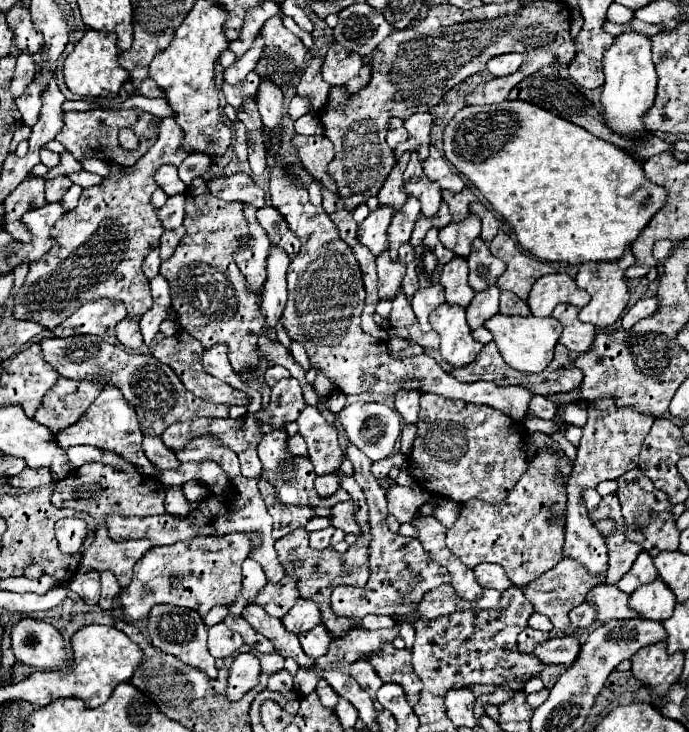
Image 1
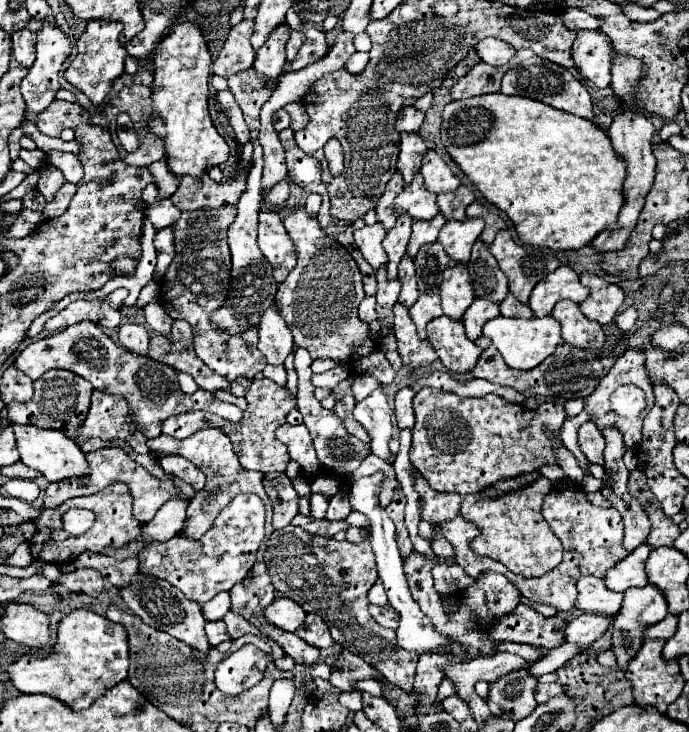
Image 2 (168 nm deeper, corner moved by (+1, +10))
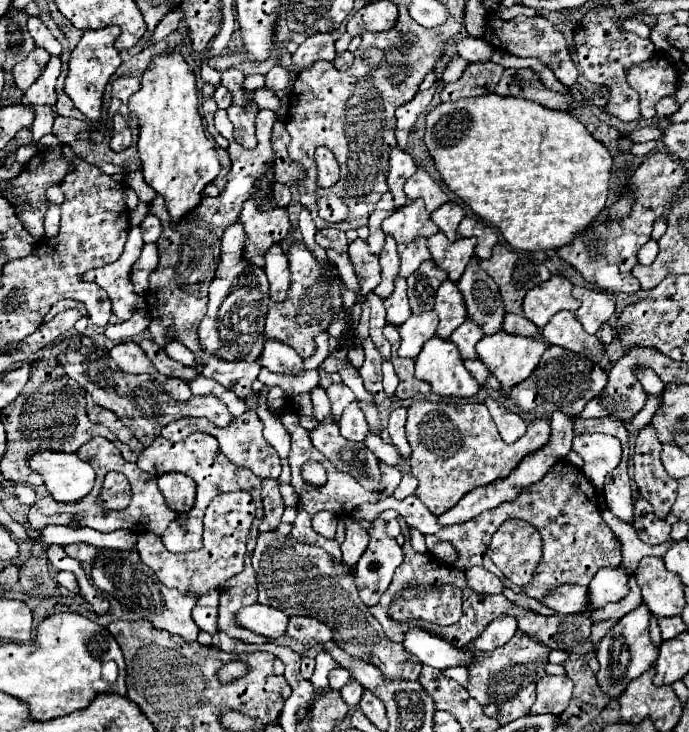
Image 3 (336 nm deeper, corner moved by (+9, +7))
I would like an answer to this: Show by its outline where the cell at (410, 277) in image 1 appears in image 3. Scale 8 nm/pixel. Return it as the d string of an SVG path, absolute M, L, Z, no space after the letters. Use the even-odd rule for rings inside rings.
M396 278L394 280L394 292L388 300L384 300L386 304L386 320L388 324L400 326L404 324L404 320L408 320L410 306L408 306L408 296L406 296L406 280L404 278Z

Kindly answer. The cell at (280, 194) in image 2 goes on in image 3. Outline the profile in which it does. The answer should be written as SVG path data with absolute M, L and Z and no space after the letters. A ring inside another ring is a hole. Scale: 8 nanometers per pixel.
M274 184L272 186L272 190L274 190L274 200L276 200L276 204L278 206L288 206L290 204L290 200L292 200L292 194L290 194L290 188L286 186L286 184Z

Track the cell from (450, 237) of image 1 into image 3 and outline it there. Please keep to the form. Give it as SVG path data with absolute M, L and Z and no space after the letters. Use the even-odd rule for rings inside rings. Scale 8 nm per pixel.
M442 232L428 238L428 250L432 254L432 260L438 268L448 272L448 278L452 282L458 282L458 278L462 276L468 260L474 256L474 246L476 238L458 238L456 242L448 242Z

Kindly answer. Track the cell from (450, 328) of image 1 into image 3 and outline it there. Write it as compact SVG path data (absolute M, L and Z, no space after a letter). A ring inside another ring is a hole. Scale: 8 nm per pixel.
M438 336L430 338L416 358L416 378L428 382L438 396L472 398L480 390L476 380L464 368L456 344L440 340Z

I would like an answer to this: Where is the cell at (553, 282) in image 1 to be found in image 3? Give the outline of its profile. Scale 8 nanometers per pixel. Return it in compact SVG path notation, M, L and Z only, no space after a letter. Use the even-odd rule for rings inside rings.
M552 276L548 282L532 288L524 296L524 316L532 320L538 328L544 328L548 320L560 312L570 310L576 312L580 302L572 296L572 284L564 276Z

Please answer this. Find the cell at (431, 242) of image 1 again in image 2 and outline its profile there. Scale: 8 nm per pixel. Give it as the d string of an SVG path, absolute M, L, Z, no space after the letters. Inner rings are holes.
M436 241L432 245L422 245L420 253L416 255L416 279L418 289L422 293L438 293L444 269L456 265L444 251L444 247Z

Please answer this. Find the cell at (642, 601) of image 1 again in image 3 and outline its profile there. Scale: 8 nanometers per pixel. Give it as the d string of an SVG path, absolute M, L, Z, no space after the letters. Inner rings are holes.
M642 604L636 610L632 610L630 614L626 614L614 628L612 632L608 632L596 650L596 658L600 662L600 670L596 674L596 680L600 684L600 690L610 696L610 698L620 698L624 688L636 678L642 676L648 668L652 668L656 664L656 656L658 656L658 648L652 644L650 634L648 634L648 620L650 620L650 612L648 608Z

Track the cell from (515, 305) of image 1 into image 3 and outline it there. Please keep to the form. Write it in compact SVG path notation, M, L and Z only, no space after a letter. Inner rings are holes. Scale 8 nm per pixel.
M506 314L504 332L514 334L514 336L540 336L538 326L532 324L528 318L518 316L518 314Z

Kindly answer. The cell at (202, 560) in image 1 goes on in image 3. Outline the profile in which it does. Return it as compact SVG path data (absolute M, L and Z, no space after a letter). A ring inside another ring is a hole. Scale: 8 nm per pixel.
M228 492L216 496L206 510L206 526L204 526L204 546L198 552L168 552L160 540L160 536L152 532L144 532L138 536L136 550L146 566L150 566L156 576L168 586L180 592L194 590L198 596L206 594L212 588L220 588L228 578L240 574L244 570L244 554L246 554L246 536L250 532L254 520L256 506L248 492Z

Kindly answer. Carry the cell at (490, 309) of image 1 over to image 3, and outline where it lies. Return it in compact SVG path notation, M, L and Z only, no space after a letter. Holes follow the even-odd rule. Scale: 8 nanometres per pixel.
M466 320L460 328L454 330L454 334L450 336L450 340L458 346L462 360L470 360L470 358L476 358L474 346L476 346L476 342L478 342L482 336L484 336L482 328L480 328L476 322Z

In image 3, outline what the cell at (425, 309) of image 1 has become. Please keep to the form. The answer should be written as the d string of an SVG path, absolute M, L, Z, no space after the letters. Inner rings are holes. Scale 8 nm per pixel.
M434 310L422 312L418 316L410 316L398 328L400 338L402 338L402 344L400 344L400 350L398 350L400 356L416 360L424 342L430 340L436 334L436 326L438 326L438 316L436 316Z

